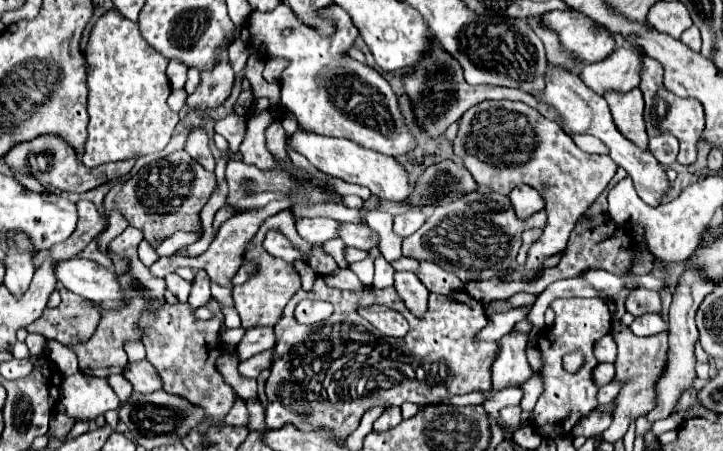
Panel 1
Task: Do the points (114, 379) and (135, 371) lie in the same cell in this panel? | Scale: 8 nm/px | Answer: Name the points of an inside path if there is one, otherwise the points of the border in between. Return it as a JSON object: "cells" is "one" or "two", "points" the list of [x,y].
{"cells":"two","points":[[122,373],[124,375],[124,378],[126,378],[126,380],[131,384],[131,389],[133,389],[133,392]]}

